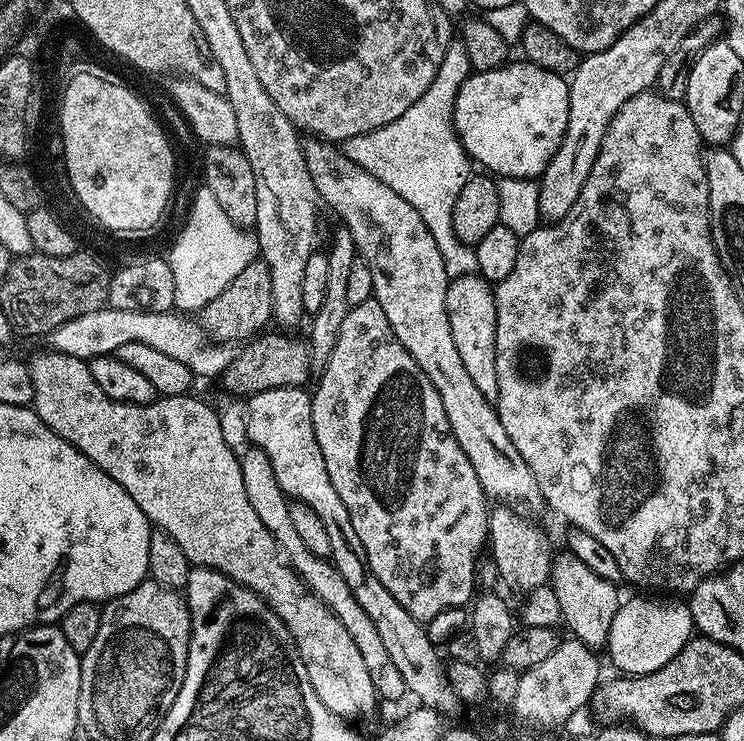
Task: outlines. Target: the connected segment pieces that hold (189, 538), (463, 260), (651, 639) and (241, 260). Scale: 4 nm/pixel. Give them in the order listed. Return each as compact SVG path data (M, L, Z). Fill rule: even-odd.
M51 350L38 353L33 360L30 360L28 369L30 378L34 378L34 398L31 407L38 414L38 418L42 418L42 422L46 422L46 426L50 426L50 430L54 430L54 434L66 438L66 442L70 442L70 446L74 446L82 454L86 454L86 458L90 458L90 462L94 462L94 466L106 470L106 474L110 474L110 478L114 478L114 482L118 482L118 486L122 486L122 490L126 490L126 494L130 494L130 498L134 498L134 502L138 502L142 514L146 514L153 529L164 532L170 538L174 538L174 542L178 542L178 546L182 546L182 554L186 554L189 565L198 568L213 568L226 574L234 582L246 586L254 594L262 597L274 610L274 614L278 614L278 618L282 618L286 630L290 630L290 634L294 638L296 649L302 658L302 666L306 666L306 678L310 678L310 686L314 686L314 694L318 694L318 698L322 702L322 706L326 706L326 710L338 714L343 720L349 722L356 722L359 716L368 716L375 710L376 704L378 705L378 697L374 690L374 682L370 682L370 673L366 670L366 662L362 658L362 654L358 654L358 646L354 646L354 638L350 638L346 626L342 626L342 622L338 622L335 614L313 592L309 592L298 573L293 572L286 563L270 530L266 530L266 526L262 526L262 518L258 518L256 508L250 506L250 498L246 498L246 485L242 482L240 456L228 445L228 440L224 437L224 428L220 425L220 416L206 401L195 400L195 395L189 394L186 396L160 396L148 404L118 402L114 398L106 398L106 394L102 394L98 382L94 382L94 374L90 374L88 361Z
M463 43L449 44L442 58L442 66L438 66L438 74L434 74L434 82L426 86L426 94L422 94L422 98L418 98L410 110L377 132L355 136L342 144L342 150L350 162L374 174L378 182L386 182L394 194L406 198L406 202L410 202L410 206L422 214L426 230L430 230L438 250L442 250L442 262L446 262L449 278L471 276L476 272L475 247L462 243L458 234L454 234L454 202L458 202L462 186L466 186L468 179L473 176L474 164L460 144L456 128L452 125L458 90L473 71Z
M662 596L660 600L634 598L623 601L614 616L614 621L611 622L606 645L606 653L608 652L613 664L618 668L623 668L620 670L627 675L644 675L652 673L654 669L661 669L666 662L672 661L688 644L695 631L691 605L680 600L683 599Z
M226 210L220 211L220 260L218 250L212 250L212 242L202 242L202 222L196 222L190 228L189 220L185 219L179 232L172 244L172 253L167 253L166 256L170 270L174 274L174 305L181 313L196 314L207 304L214 302L214 298L218 298L218 294L222 294L222 290L226 290L226 286L230 286L234 278L238 278L238 274L242 274L242 270L246 270L246 266L250 266L250 262L257 259L256 238L251 231L230 222L230 218L226 218Z

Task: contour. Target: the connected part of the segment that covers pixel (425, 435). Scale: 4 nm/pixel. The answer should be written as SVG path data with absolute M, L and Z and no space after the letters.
M375 298L349 307L346 319L342 322L342 331L338 334L338 346L334 346L334 354L330 354L319 376L316 392L311 393L314 434L318 438L318 446L326 462L326 474L330 474L330 482L334 482L338 498L342 498L346 510L350 513L350 522L354 525L354 531L358 533L358 542L362 542L362 550L366 550L368 569L418 621L430 621L434 614L442 614L442 610L447 608L464 608L474 596L472 583L476 580L476 559L479 558L480 551L485 551L488 543L490 501L484 494L482 482L478 482L478 474L474 474L474 466L470 466L470 458L462 454L462 446L458 446L450 430L450 422L446 418L446 410L442 408L442 398L438 390L434 390L430 378L426 378L418 362L410 358L407 350L396 339L390 338L388 319L386 314L382 314L382 306L378 306Z

